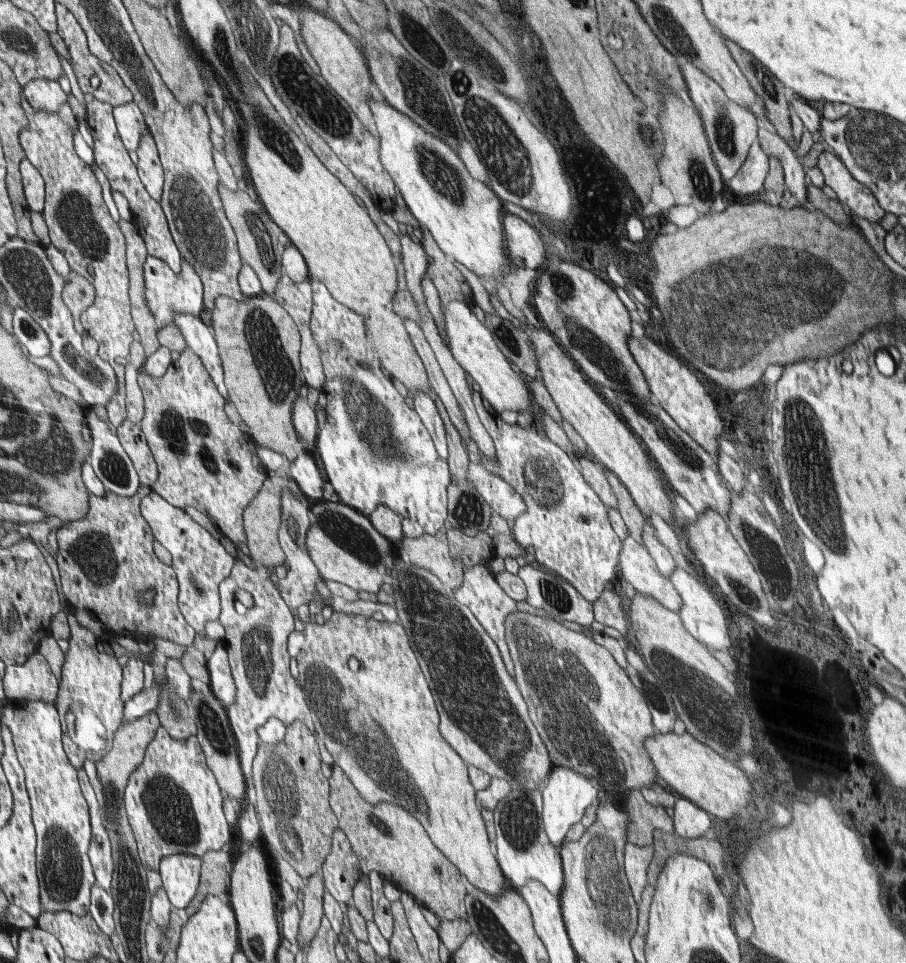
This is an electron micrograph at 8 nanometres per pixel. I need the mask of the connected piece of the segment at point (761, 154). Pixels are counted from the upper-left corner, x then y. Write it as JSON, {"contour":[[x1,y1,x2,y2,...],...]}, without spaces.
{"contour":[[756,140,751,146,747,160,735,177,728,182,734,194,758,194,764,190,764,181,769,171,769,156,762,150]]}

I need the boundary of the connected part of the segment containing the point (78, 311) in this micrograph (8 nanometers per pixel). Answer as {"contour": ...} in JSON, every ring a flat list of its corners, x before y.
{"contour":[[71,273,71,276,66,277,66,282,68,284,63,289,63,301,70,308,78,328,82,313,95,302,95,288,85,276,78,273]]}

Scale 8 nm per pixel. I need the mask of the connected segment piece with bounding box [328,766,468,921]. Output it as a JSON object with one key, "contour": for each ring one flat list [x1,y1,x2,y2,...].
{"contour":[[338,766,332,768,332,774,330,774,328,780,330,780,330,806,332,806,334,814,338,816,340,829,346,834,352,851,359,858,361,873,364,872,364,875,368,874,368,876,377,873,381,878,389,879,393,882,393,886,409,893,419,903,447,921,466,919,468,916,468,912,466,912,468,892,466,892,464,882,460,880,459,868,454,866,436,848,435,844,428,838,426,830,422,828,422,824,398,804,392,804,392,802,379,802,375,806,371,803,368,804,367,799,358,790,354,790,352,782,344,776,344,772]]}

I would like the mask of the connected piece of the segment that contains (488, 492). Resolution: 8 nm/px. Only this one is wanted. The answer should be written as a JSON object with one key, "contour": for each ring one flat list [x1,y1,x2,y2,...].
{"contour":[[470,463,468,479,478,488,482,498,492,508,493,513,499,514,502,518,512,522,527,509,522,495,516,491,511,484,504,482,497,475,488,473,482,465]]}

